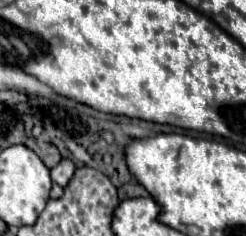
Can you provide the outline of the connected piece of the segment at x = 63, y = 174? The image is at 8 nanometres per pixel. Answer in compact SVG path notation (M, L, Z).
M62 158L52 170L50 170L50 174L52 174L52 182L56 182L56 184L60 184L60 186L66 186L70 180L72 180L72 174L76 172L76 164L72 162L72 160L68 160L68 158Z

